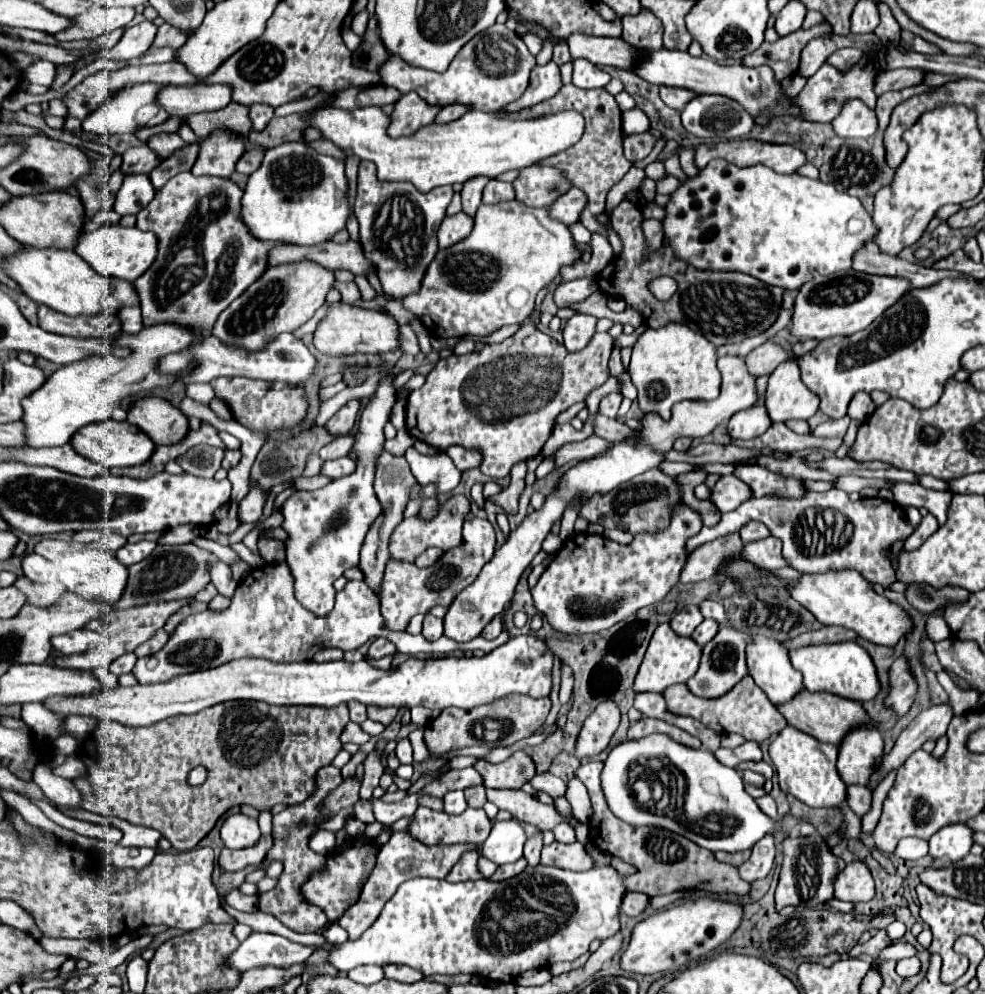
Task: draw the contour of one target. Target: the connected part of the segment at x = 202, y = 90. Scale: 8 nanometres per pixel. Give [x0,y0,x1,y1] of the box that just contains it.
[159,85,231,117]

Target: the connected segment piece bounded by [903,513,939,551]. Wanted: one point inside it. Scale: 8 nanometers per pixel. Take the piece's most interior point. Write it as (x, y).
(928, 525)

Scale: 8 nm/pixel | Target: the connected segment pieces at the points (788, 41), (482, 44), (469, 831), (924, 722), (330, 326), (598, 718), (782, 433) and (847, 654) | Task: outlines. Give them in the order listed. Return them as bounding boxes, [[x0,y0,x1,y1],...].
[[743,23,831,81],[377,23,535,111],[407,807,491,845],[871,703,953,789],[313,301,399,359],[575,701,621,761],[731,423,841,453],[789,641,881,701]]

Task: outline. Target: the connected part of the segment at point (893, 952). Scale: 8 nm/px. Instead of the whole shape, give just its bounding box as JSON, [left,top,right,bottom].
[881,943,916,961]

